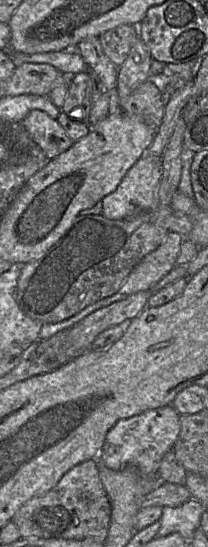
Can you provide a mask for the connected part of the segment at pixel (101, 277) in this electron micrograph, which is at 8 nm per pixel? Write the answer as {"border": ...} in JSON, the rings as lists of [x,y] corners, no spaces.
{"border":[[[180,116],[160,158],[162,176],[155,200],[149,209],[121,220],[110,220],[102,214],[77,217],[66,234],[43,257],[21,266],[16,300],[26,316],[42,324],[59,323],[76,315],[88,305],[116,294],[133,268],[162,243],[168,233],[166,219],[174,213],[171,199],[178,190],[181,177],[184,162],[183,135],[186,125]]]}

